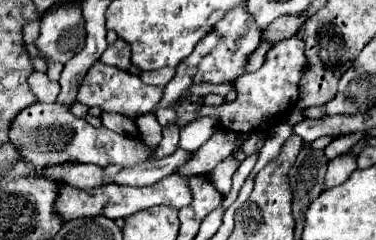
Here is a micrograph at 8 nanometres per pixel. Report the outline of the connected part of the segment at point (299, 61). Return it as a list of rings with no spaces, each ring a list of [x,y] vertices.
[[[298,36],[274,44],[266,54],[262,68],[258,68],[256,72],[246,72],[236,80],[234,86],[238,98],[234,102],[224,102],[220,106],[204,106],[198,102],[198,118],[212,116],[218,120],[220,126],[232,126],[232,132],[236,134],[250,134],[254,130],[262,130],[264,124],[272,124],[276,118],[296,106],[298,82],[304,72],[304,64],[308,64],[308,58],[304,56],[304,42]]]

